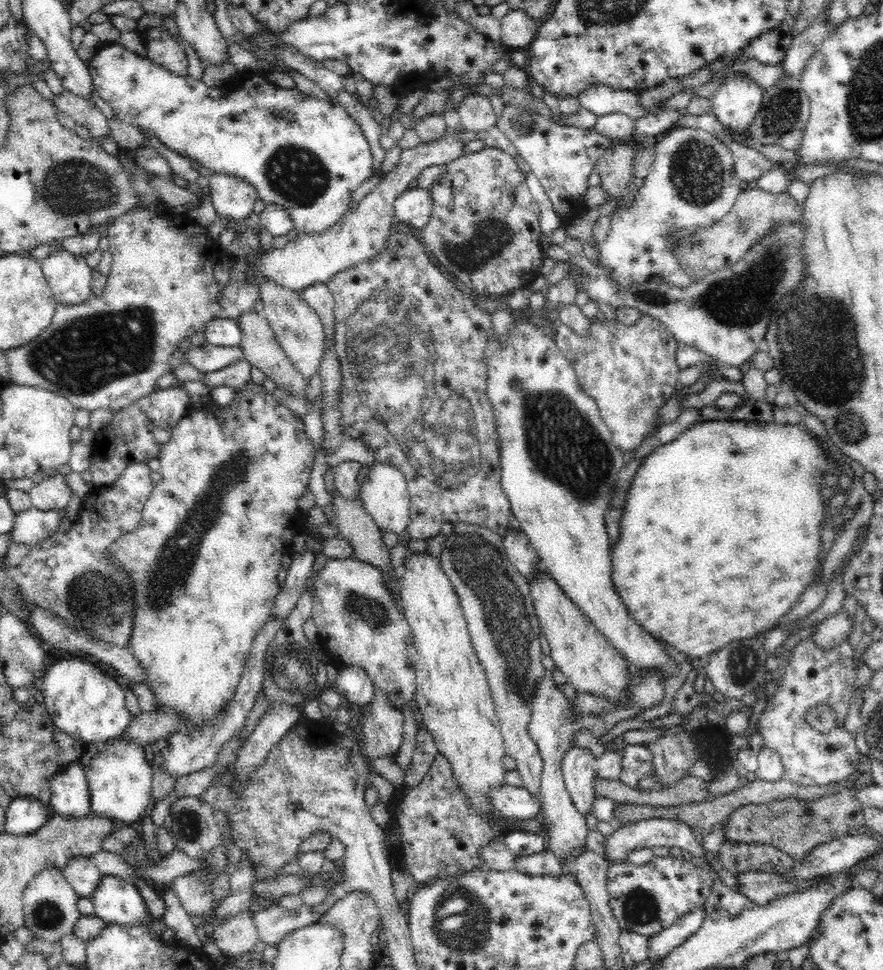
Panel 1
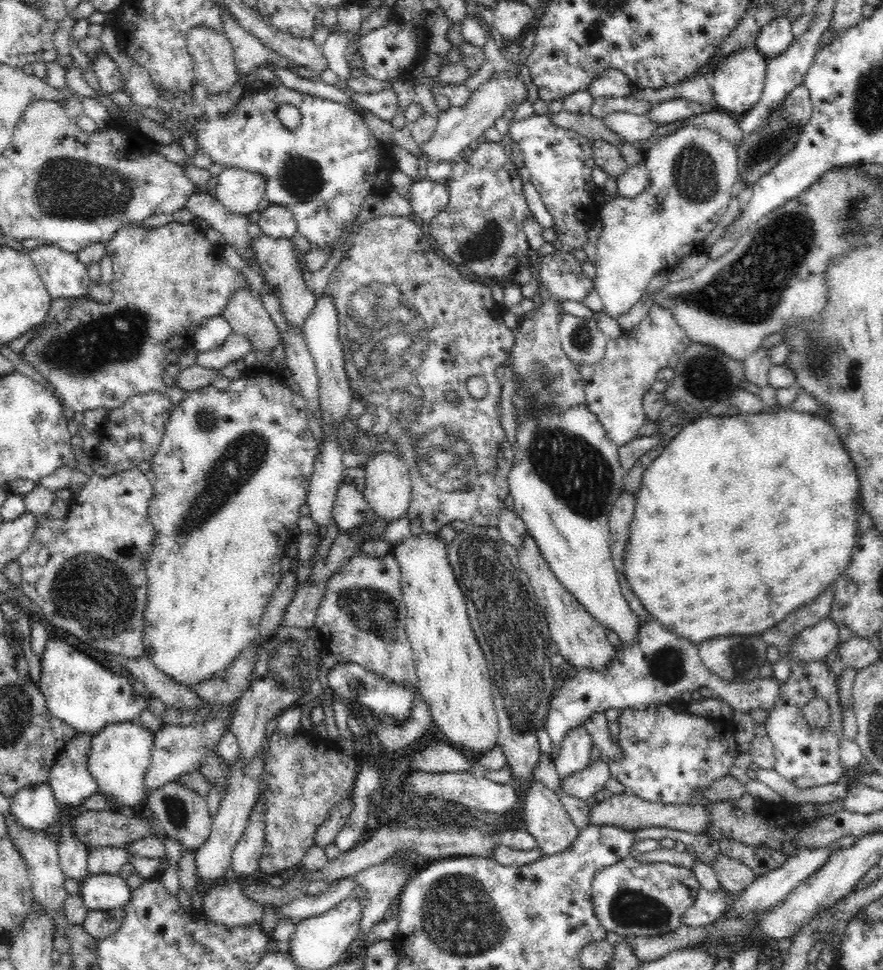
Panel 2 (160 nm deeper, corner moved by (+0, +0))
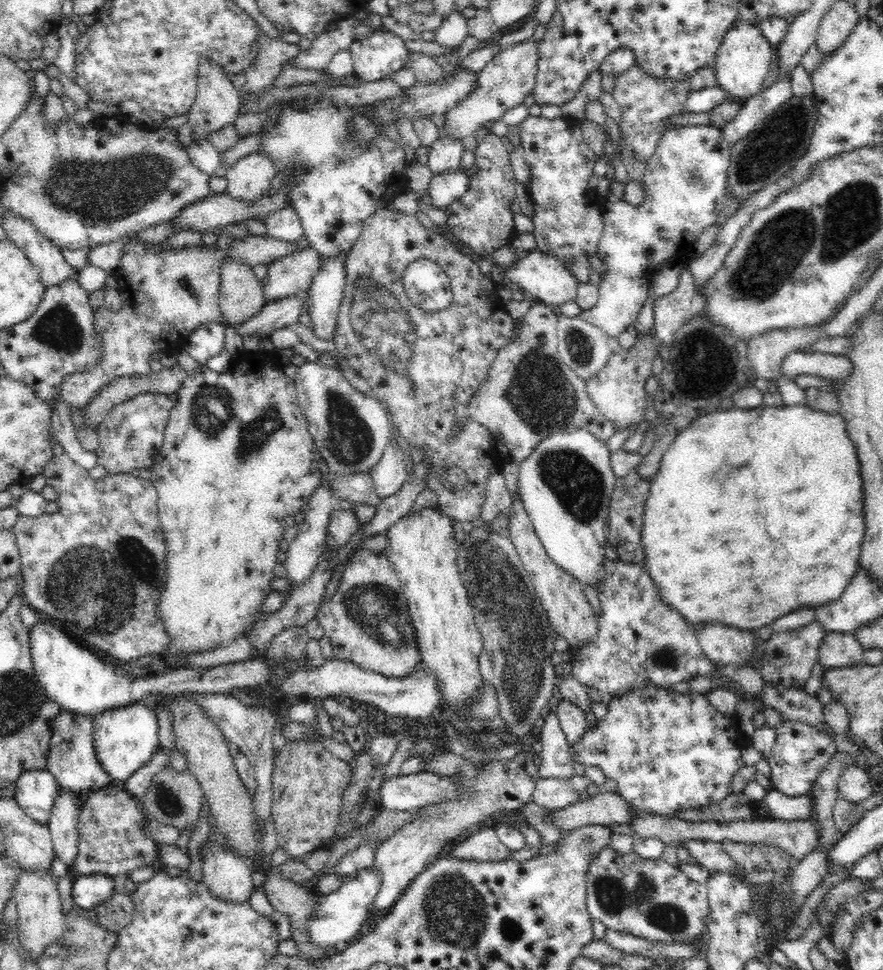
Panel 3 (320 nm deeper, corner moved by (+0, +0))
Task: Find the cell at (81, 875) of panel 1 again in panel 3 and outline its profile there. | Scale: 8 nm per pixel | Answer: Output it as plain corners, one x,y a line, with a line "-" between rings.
59,789
48,827
55,853
69,868
77,855
77,830
84,796

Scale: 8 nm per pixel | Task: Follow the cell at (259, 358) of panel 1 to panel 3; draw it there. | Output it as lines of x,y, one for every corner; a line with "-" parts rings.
240,260
224,264
220,273
219,307
226,325
236,330
258,315
267,303
252,267

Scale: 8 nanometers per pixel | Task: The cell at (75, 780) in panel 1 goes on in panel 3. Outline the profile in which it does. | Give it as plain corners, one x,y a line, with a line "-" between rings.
62,710
60,714
51,719
52,740
48,746
47,769
56,778
58,788
84,796
87,792
109,785
110,775
106,773
96,757
92,717

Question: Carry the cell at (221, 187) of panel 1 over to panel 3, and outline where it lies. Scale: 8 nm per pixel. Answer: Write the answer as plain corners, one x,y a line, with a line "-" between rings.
257,150
256,152
237,160
236,164
226,171
224,177
226,177
226,180
228,181
228,188
225,193
235,200
246,202
258,200
258,198
261,198
268,192
276,174
278,174
278,165
274,163
274,159
266,155
264,151

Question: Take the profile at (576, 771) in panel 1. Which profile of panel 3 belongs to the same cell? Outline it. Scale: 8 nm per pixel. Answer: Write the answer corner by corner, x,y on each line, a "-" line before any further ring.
561,695
553,700
552,704
556,710
556,716
560,718
560,727
566,734
570,750
571,746
578,744
588,730
586,722
586,713
570,700
562,698

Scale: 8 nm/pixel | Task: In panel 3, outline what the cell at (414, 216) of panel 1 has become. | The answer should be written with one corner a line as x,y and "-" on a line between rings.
460,167
453,171
446,171
434,175
431,179
429,194
430,206
445,210
451,202
462,198
470,189
471,176
466,168

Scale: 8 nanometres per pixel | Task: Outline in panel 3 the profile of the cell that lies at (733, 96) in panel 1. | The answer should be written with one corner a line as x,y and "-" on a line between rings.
737,18
727,30
713,60
717,86
722,88
722,91
726,91
726,96
730,99
736,99
741,103
758,94
764,76
768,74
770,68
772,50
773,46
762,35
758,24
752,25
744,19

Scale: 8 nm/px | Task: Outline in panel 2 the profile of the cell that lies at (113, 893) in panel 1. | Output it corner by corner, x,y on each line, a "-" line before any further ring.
115,874
90,875
80,884
79,890
88,910
123,909
131,897
126,878

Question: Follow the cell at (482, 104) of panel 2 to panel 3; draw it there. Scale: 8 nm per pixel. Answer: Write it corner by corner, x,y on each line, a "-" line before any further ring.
527,38
514,46
499,51
490,59
478,74
476,88
460,104
450,108
445,116
445,127
438,130
440,137
460,139
470,136
475,130
484,127
490,120
501,120
506,110
522,103
528,103
533,91
538,68
538,44
541,40

